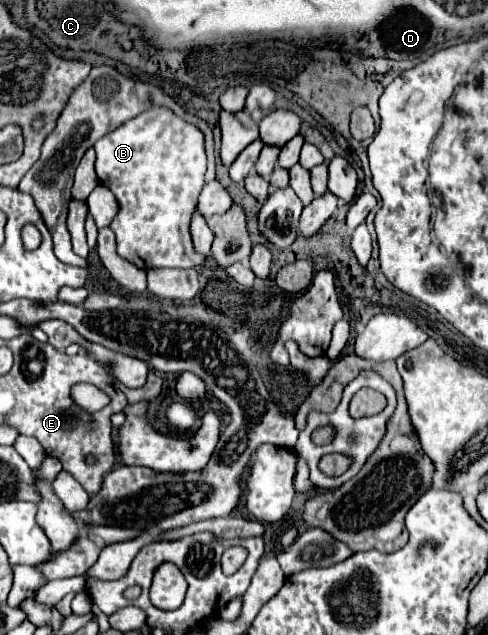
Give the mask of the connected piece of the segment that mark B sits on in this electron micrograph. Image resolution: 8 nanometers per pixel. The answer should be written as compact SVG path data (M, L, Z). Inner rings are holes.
M153 105L147 111L139 113L137 117L121 123L111 133L103 135L95 143L97 161L95 171L99 183L109 187L117 201L119 213L111 223L111 229L117 235L117 253L135 263L141 269L151 267L199 267L209 257L201 255L193 249L191 235L189 235L189 221L193 211L197 209L197 197L205 183L205 137L203 133L183 119L179 119L171 109Z

